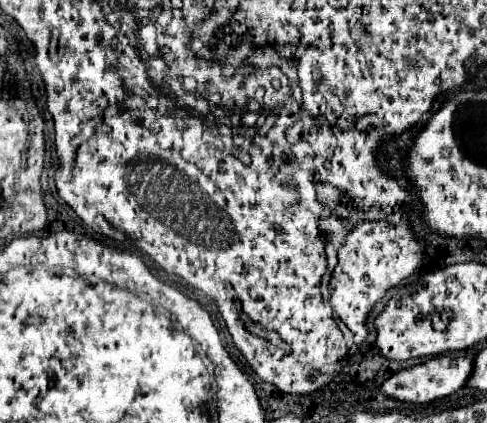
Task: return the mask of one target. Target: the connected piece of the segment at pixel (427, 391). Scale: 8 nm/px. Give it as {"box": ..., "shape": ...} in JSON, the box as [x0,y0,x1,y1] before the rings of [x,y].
{"box":[379,357,471,405],"shape":[[[435,357],[429,359],[421,365],[403,369],[395,375],[391,375],[379,389],[381,395],[395,399],[395,401],[403,401],[403,403],[413,403],[413,405],[429,405],[437,399],[443,399],[447,395],[453,395],[457,389],[463,387],[463,381],[467,381],[469,373],[471,373],[471,361],[467,357]]]}

